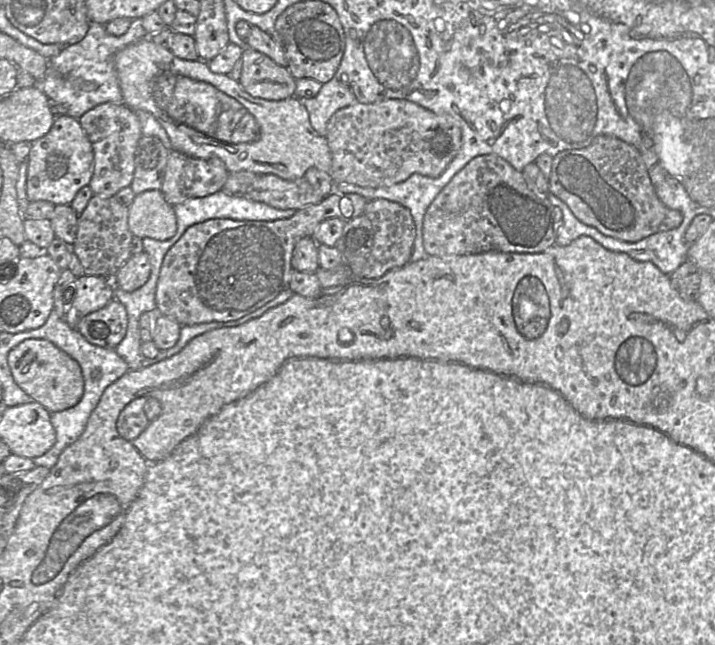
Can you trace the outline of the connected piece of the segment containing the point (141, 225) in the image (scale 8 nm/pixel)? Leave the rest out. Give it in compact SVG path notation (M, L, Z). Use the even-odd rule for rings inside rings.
M161 190L142 192L129 207L128 226L133 237L168 240L177 231L174 207L165 200Z

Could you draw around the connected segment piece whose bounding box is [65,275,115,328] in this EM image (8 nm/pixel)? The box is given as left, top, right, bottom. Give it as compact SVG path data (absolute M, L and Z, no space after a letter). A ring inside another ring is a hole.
M83 275L77 278L75 291L75 298L65 315L65 320L72 328L77 328L80 320L105 307L115 296L113 282L98 276Z

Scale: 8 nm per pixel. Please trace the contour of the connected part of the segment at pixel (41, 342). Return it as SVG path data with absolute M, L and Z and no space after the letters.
M26 339L8 353L8 364L17 385L49 412L76 405L84 393L84 377L79 363L47 339Z

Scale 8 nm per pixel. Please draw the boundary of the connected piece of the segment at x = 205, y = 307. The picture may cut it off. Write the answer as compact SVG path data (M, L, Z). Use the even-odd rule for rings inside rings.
M331 193L326 196L321 202L317 204L308 205L300 210L297 210L296 213L286 219L279 219L275 221L248 221L248 220L233 220L233 219L211 219L202 223L198 223L190 226L182 237L169 249L166 253L162 266L160 269L159 278L156 286L156 313L157 315L164 315L170 317L181 325L197 325L208 322L229 322L238 320L257 309L263 307L268 302L275 299L283 290L289 287L289 283L292 275L292 257L296 244L304 237L312 237L316 228L320 223L329 218L340 218L346 223L352 219L361 216L364 213L365 206L368 200L364 197L355 194L339 194Z

